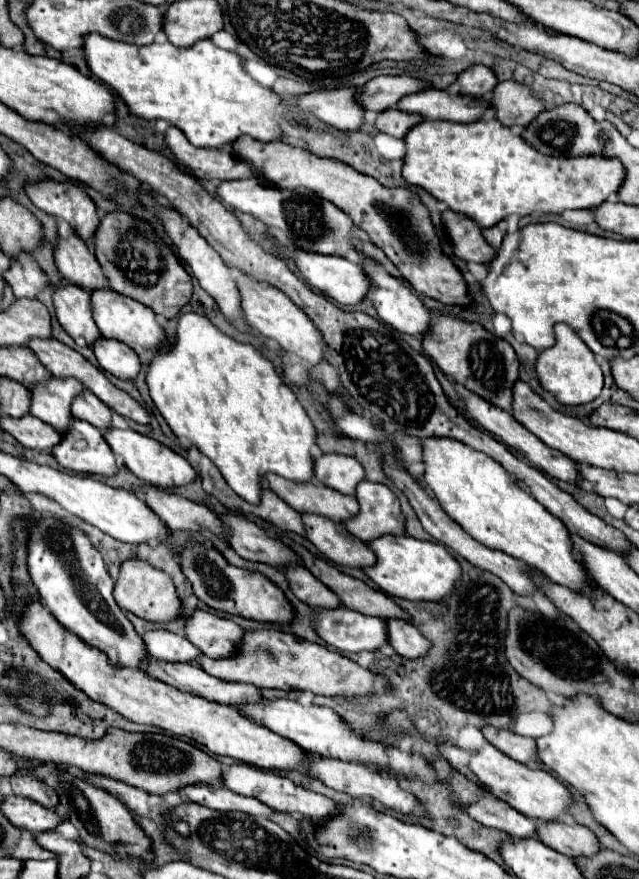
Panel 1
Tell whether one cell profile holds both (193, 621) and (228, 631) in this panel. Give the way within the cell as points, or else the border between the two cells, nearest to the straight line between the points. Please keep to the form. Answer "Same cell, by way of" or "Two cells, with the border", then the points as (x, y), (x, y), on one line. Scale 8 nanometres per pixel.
Same cell, by way of (198, 627)

